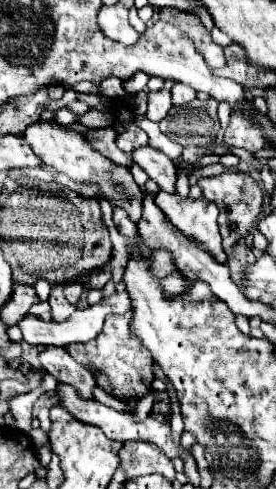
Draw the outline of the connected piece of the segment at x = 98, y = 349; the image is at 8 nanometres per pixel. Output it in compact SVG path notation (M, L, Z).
M104 330L94 340L86 343L73 343L68 346L67 350L76 362L86 366L90 372L106 374L112 396L122 402L142 398L152 390L152 380L156 378L152 370L154 360L150 358L150 350L146 350L138 342L138 338L134 338L132 332L106 332Z

